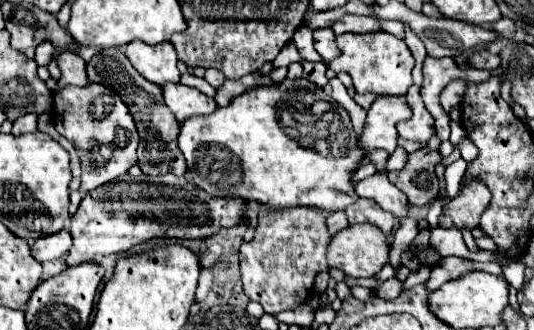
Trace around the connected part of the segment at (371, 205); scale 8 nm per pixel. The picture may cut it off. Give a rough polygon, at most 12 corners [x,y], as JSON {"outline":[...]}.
{"outline":[[372,199],[346,209],[350,225],[372,223],[388,236],[395,217]]}

